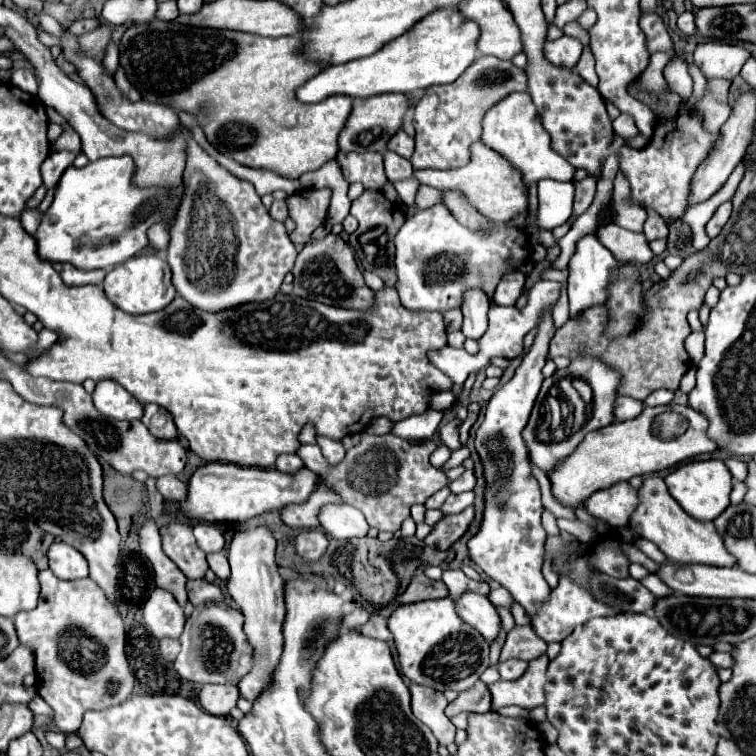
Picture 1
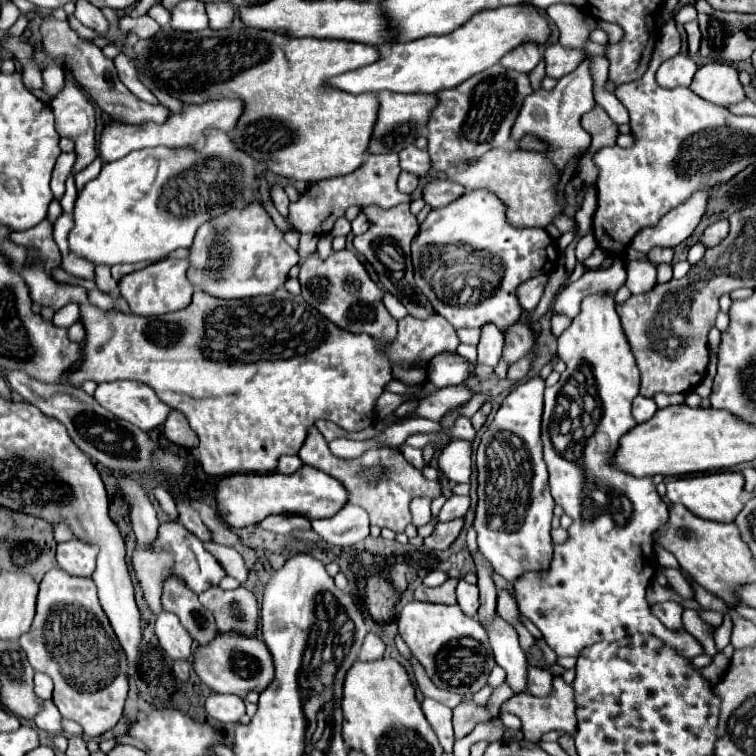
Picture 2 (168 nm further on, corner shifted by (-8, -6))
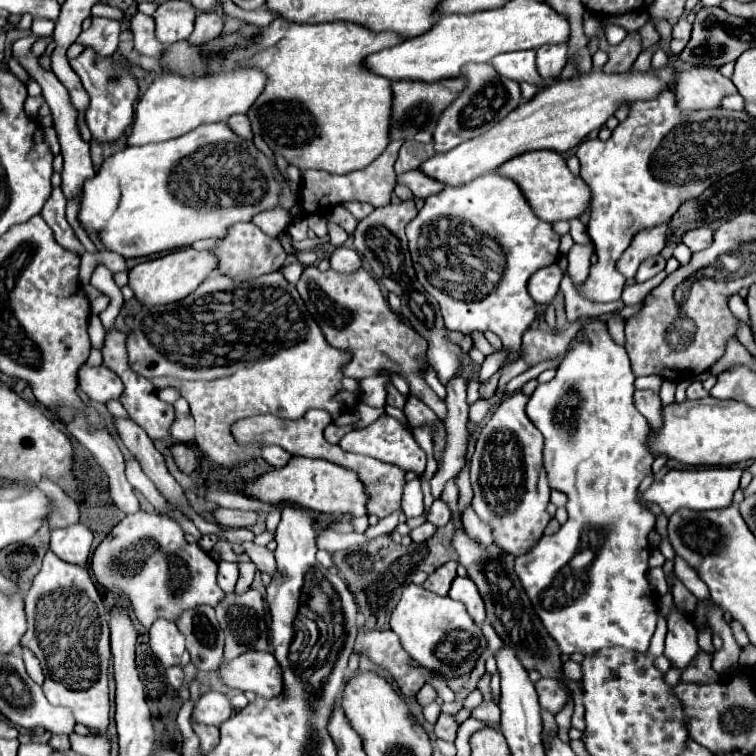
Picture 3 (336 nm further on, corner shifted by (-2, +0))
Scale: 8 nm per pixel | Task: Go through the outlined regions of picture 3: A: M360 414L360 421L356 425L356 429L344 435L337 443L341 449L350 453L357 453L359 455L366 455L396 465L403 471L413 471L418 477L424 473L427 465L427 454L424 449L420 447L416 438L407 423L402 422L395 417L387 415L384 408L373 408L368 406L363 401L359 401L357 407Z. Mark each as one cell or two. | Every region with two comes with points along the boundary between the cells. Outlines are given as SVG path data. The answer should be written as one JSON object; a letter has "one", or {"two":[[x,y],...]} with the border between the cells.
{"A":{"two":[[384,414],[380,414],[363,428],[355,429]]}}

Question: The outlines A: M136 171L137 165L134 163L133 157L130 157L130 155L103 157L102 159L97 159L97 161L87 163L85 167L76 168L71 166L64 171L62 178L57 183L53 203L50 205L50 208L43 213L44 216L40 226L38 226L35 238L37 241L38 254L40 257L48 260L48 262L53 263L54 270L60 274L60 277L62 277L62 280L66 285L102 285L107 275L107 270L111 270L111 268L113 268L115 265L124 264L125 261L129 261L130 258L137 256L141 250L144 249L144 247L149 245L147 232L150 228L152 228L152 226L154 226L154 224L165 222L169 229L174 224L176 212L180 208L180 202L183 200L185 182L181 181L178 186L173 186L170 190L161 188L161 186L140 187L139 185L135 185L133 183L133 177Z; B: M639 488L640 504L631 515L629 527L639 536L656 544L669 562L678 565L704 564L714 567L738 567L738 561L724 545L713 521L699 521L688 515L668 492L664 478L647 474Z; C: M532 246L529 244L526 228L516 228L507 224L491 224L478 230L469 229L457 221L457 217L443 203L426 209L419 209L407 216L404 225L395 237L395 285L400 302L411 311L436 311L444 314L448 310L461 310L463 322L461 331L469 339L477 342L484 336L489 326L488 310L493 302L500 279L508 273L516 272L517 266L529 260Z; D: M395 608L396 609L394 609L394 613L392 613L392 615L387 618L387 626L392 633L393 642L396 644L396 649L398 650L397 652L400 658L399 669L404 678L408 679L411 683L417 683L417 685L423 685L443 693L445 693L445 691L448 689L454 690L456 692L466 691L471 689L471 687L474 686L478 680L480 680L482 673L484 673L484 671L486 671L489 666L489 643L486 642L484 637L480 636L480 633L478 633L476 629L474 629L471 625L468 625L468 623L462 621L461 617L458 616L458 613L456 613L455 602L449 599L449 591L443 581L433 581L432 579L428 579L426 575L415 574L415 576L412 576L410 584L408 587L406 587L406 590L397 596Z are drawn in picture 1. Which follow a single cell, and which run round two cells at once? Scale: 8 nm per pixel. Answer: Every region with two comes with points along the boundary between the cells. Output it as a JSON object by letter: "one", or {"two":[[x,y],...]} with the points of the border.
{"A":{"two":[[53,263],[57,261],[68,262],[84,270],[93,268],[103,268],[106,270]]},"B":"one","C":{"two":[[491,302],[478,288],[471,288],[463,296],[461,309]]},"D":{"two":[[448,597],[422,600],[396,603]]}}

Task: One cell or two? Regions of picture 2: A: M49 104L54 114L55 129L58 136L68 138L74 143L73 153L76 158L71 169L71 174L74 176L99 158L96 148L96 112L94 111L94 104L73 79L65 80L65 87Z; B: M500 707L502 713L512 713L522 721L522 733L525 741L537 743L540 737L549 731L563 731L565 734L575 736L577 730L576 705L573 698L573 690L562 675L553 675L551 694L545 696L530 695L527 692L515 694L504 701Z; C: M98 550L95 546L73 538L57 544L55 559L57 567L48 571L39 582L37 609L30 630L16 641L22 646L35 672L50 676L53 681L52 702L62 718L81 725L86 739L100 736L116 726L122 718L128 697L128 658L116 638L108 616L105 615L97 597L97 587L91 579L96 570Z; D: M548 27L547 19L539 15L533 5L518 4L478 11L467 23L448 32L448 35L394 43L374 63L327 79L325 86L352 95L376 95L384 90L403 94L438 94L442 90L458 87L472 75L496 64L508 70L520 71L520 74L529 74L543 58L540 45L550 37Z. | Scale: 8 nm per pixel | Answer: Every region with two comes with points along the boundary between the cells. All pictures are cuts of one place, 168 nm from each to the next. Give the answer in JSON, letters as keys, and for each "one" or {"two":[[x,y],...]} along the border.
{"A":"one","B":"one","C":{"two":[[57,566],[67,574],[90,577]]},"D":{"two":[[539,45],[531,41],[522,42],[509,50],[499,60],[499,63]]}}

